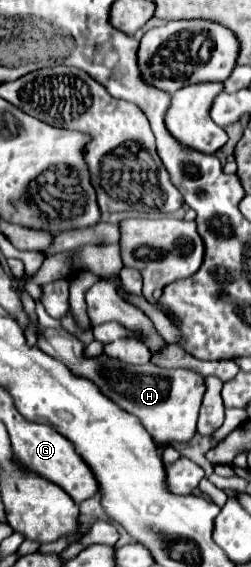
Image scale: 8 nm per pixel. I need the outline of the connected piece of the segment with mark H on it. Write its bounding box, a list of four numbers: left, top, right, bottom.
[37,328,205,444]

